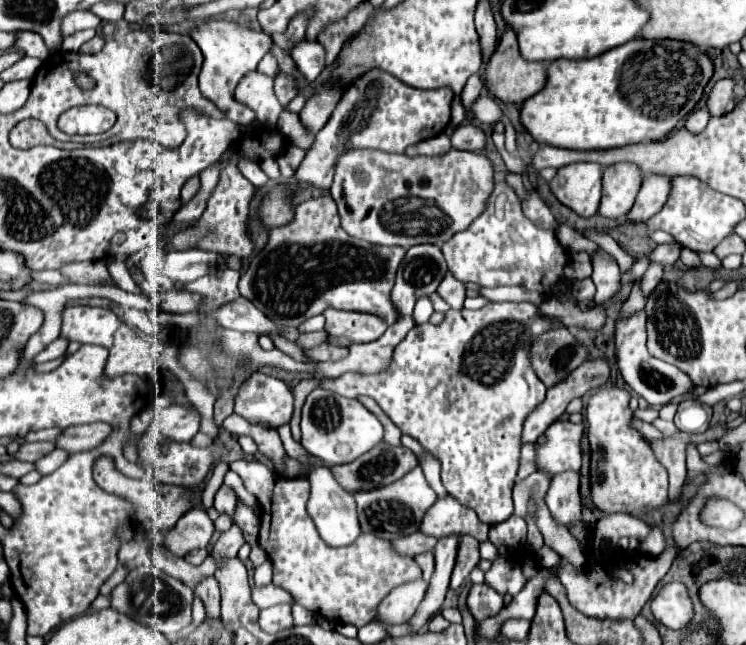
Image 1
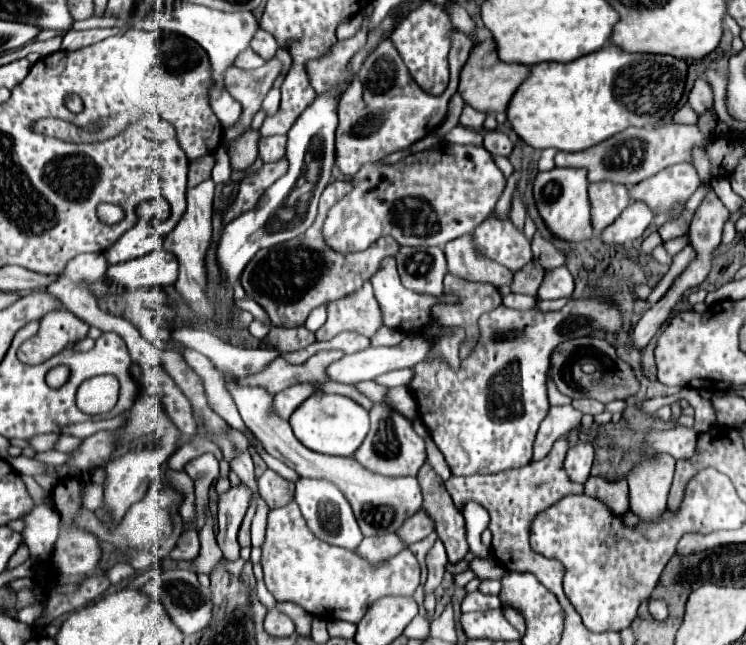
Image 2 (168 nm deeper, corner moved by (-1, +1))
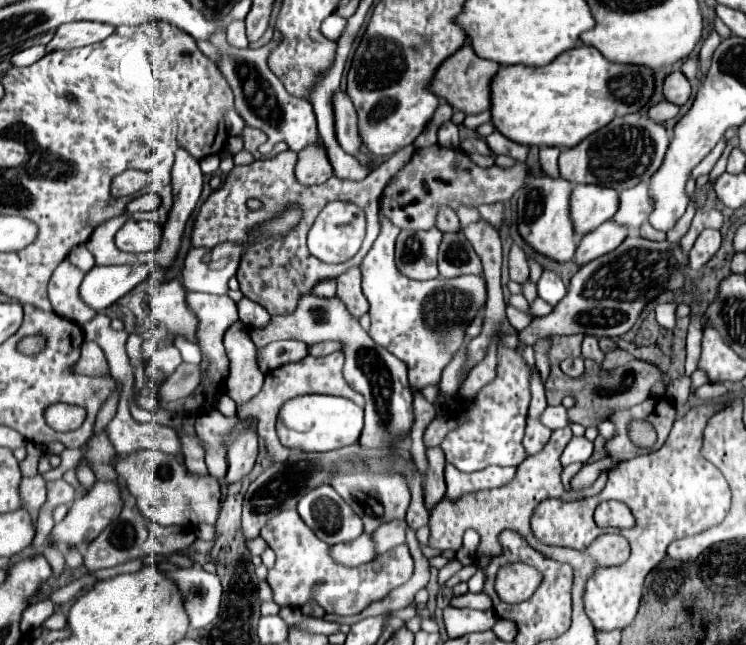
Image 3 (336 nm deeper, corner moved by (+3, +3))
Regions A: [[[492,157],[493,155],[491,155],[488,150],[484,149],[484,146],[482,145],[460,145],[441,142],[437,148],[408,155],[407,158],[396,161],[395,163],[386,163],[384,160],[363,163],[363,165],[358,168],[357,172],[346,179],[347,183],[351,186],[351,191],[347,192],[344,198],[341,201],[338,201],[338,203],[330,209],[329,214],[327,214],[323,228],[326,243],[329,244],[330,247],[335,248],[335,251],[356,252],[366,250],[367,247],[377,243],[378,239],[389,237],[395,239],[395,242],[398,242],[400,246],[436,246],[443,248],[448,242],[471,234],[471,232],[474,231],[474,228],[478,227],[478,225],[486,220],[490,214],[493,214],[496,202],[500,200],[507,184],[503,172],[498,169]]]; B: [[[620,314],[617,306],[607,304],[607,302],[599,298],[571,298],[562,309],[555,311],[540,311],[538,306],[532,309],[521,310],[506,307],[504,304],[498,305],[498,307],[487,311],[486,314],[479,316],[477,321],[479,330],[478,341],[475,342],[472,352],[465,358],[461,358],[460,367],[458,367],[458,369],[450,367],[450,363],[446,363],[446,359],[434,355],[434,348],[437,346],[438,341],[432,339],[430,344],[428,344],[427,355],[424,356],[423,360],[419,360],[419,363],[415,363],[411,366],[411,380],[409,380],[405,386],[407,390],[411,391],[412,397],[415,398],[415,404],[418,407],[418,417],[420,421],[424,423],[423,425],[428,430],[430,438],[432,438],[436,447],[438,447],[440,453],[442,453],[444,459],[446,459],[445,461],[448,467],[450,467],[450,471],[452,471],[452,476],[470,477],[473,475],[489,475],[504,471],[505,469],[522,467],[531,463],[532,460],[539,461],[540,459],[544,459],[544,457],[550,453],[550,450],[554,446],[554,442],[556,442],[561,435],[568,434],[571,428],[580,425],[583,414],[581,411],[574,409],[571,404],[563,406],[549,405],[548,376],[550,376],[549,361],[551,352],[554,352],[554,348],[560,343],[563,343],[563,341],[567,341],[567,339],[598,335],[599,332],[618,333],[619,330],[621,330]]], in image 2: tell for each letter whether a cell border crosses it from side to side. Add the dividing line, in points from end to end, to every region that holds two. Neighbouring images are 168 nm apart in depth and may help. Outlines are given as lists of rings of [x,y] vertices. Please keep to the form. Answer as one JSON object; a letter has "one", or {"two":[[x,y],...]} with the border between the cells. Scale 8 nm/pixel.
{"A":"one","B":{"two":[[550,406],[548,414],[541,421],[535,432],[532,444],[532,459]]}}

